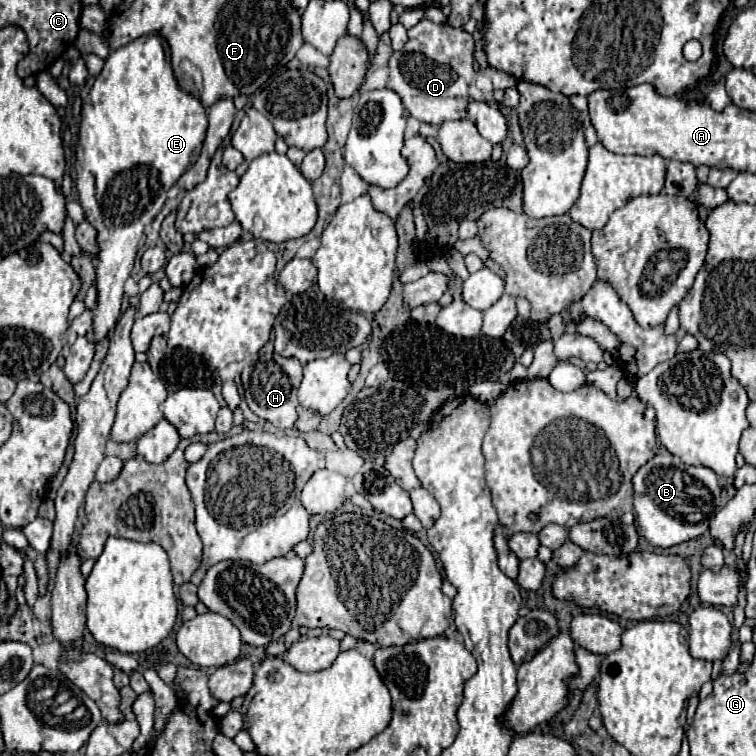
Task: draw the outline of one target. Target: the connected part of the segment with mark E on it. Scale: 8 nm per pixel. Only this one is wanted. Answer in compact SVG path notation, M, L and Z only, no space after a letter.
M143 35L129 45L113 51L107 57L107 67L97 75L83 111L77 145L77 191L85 211L85 219L97 229L97 307L93 311L93 343L101 343L109 337L121 315L123 285L131 275L137 243L145 227L161 211L167 201L169 189L177 183L179 175L195 163L199 157L207 131L207 113L199 99L183 91L171 69L169 51L159 35Z

